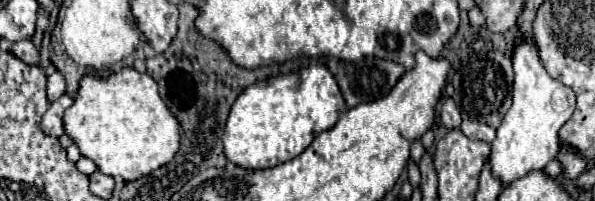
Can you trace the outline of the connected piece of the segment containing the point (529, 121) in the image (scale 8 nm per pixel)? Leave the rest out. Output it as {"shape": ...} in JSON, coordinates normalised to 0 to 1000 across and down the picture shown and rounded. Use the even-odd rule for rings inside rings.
{"shape":[[[891,194],[867,234],[864,284],[864,433],[861,433],[861,532],[847,572],[834,692],[827,701],[827,751],[820,821],[827,871],[840,891],[844,920],[854,920],[891,851],[914,841],[941,751],[938,652],[961,582],[968,542],[968,473],[958,433],[941,403],[931,403],[904,294],[904,254]]]}

